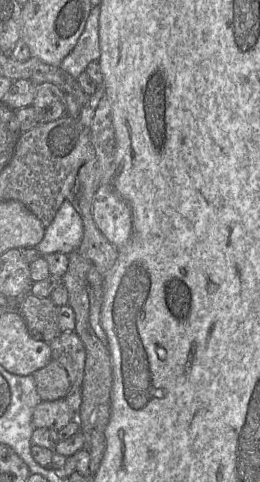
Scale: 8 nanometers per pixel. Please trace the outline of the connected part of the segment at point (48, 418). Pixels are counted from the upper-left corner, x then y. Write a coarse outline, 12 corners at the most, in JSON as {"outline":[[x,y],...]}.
{"outline":[[66,400],[41,401],[33,428],[63,429],[77,414]]}

